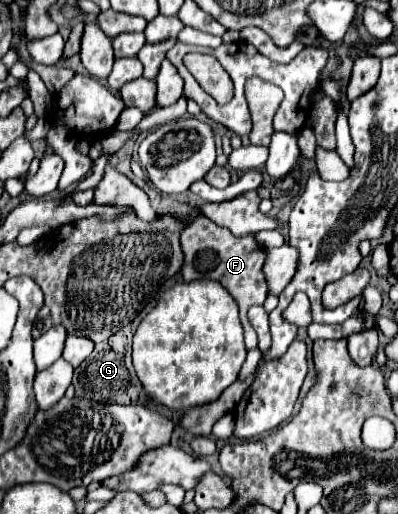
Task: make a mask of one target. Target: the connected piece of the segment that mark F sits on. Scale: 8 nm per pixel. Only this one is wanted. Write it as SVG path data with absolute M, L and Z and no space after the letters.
M198 214L182 232L182 250L184 250L184 266L182 266L182 276L186 282L192 280L216 280L220 282L236 300L240 308L240 320L244 328L244 342L246 348L258 348L258 336L254 328L250 326L246 312L252 304L262 304L268 296L266 288L266 278L262 272L262 264L266 258L264 248L252 238L252 236L242 236L236 238L228 228L216 226L210 218L204 214Z

